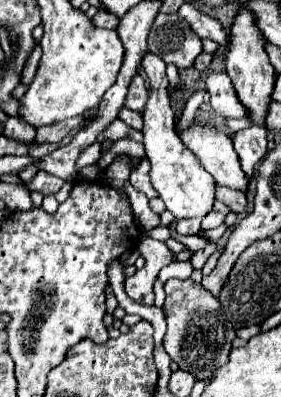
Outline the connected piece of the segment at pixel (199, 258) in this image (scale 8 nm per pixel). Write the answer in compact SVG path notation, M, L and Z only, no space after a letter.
M210 242L204 248L195 252L190 260L194 270L201 270L207 259L217 250L217 243Z

